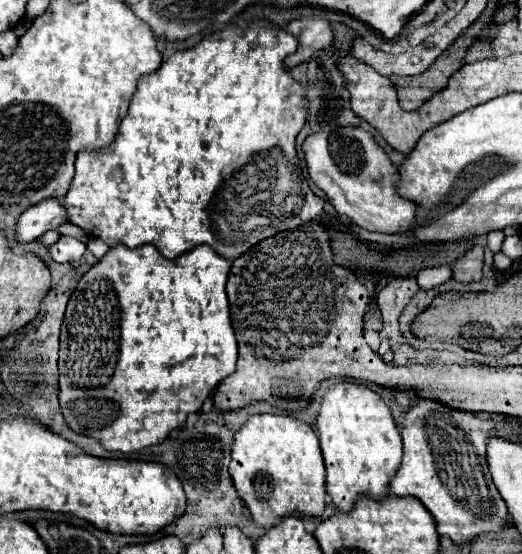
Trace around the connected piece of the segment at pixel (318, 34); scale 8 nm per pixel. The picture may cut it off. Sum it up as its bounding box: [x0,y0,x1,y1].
[285,18,333,68]

